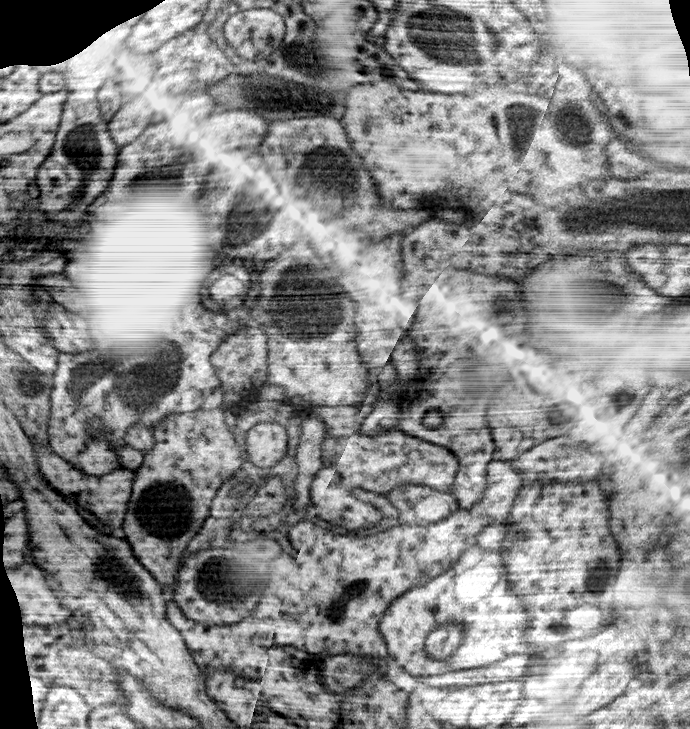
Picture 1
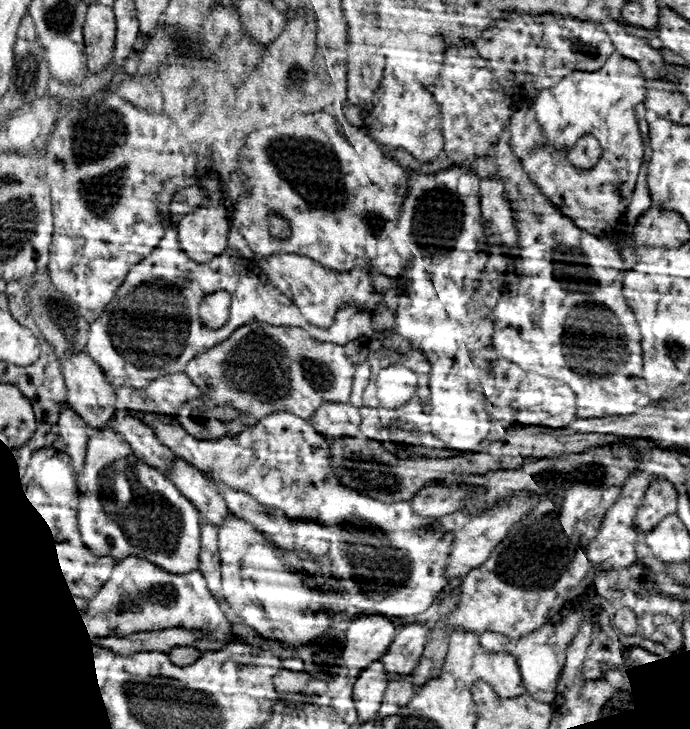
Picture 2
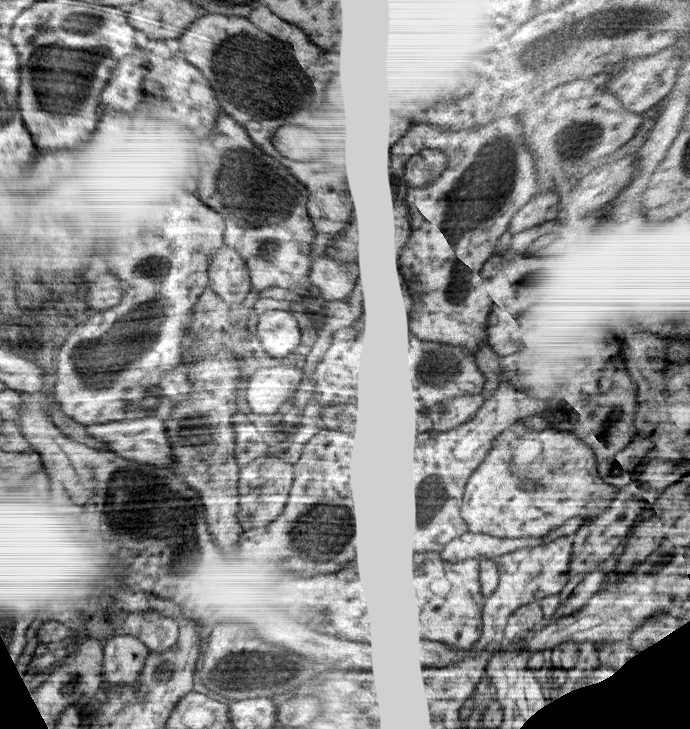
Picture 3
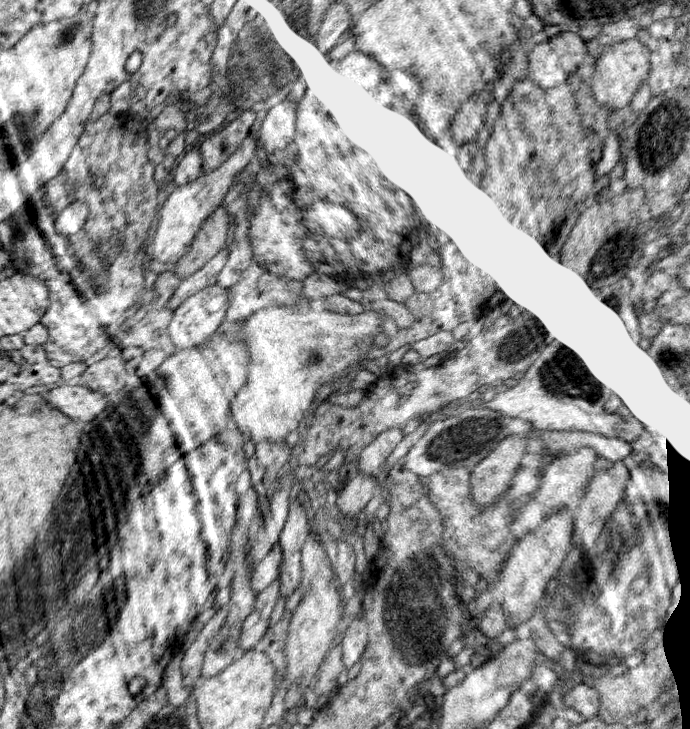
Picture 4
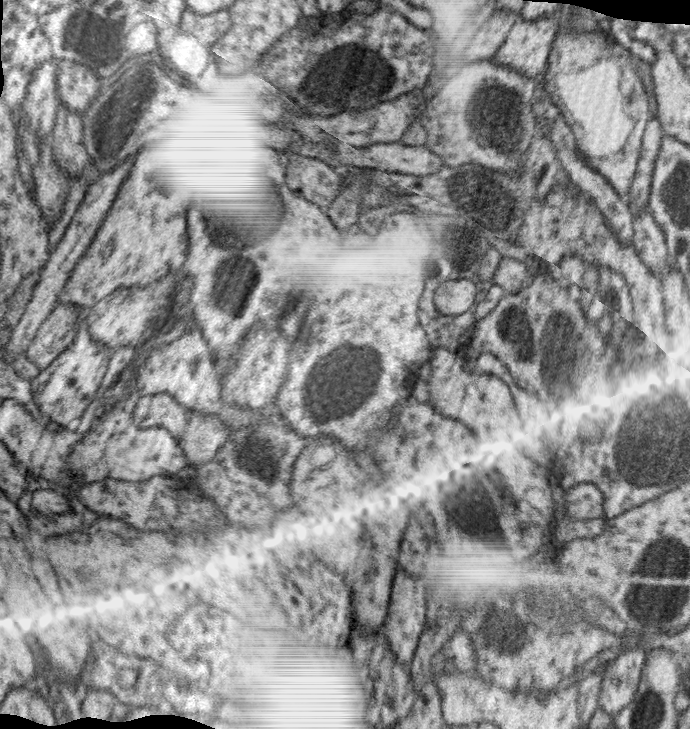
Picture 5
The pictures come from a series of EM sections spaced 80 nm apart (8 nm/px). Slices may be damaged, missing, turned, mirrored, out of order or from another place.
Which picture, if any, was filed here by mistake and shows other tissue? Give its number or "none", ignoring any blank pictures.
4

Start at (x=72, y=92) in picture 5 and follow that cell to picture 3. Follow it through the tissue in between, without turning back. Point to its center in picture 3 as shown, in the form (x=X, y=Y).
(x=249, y=717)

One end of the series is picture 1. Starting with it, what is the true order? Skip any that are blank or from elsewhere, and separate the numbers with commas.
1, 3, 2, 5

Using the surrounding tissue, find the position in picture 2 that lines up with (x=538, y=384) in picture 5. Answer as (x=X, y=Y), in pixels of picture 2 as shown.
(x=275, y=335)

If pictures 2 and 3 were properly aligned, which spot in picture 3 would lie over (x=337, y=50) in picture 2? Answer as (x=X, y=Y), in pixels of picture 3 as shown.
(x=572, y=201)

